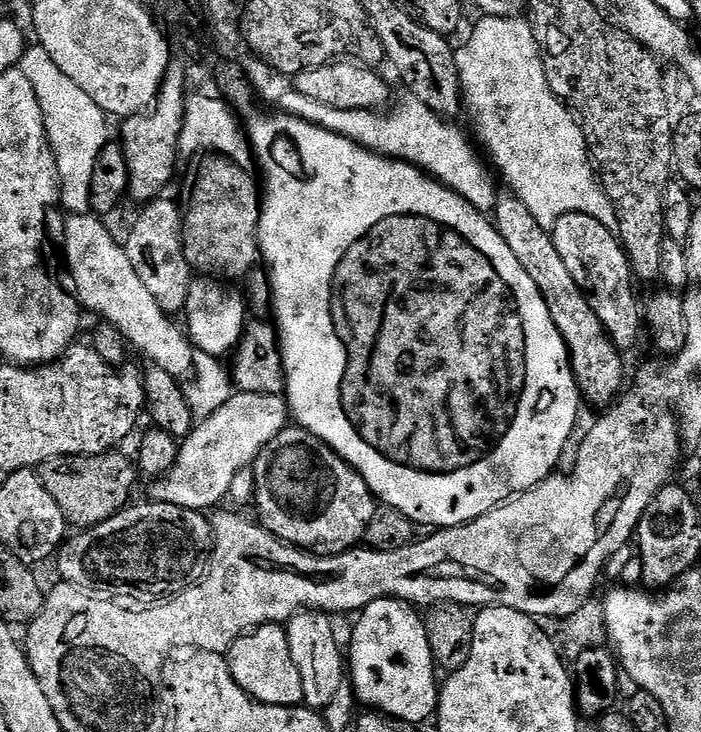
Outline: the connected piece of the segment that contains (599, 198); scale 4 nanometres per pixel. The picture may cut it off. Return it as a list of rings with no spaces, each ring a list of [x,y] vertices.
[[[520,14],[515,16],[481,15],[479,19],[480,21],[473,26],[472,33],[468,36],[468,41],[461,48],[457,47],[455,49],[456,65],[458,66],[458,74],[460,75],[460,95],[462,97],[463,107],[466,109],[466,116],[468,112],[473,126],[476,127],[477,134],[480,135],[481,142],[488,147],[488,152],[492,155],[492,160],[496,163],[496,168],[500,171],[501,178],[508,183],[505,185],[526,204],[526,210],[530,210],[530,214],[534,214],[534,218],[538,218],[538,226],[551,229],[552,225],[556,223],[556,220],[562,218],[562,214],[577,212],[578,214],[586,214],[590,218],[602,222],[602,226],[615,229],[616,215],[610,206],[610,202],[606,198],[604,189],[600,186],[593,165],[590,163],[588,146],[584,142],[584,135],[582,134],[580,125],[576,117],[572,115],[568,105],[563,104],[550,90],[550,82],[546,82],[544,63],[540,57],[540,47],[534,38],[534,30],[529,26],[527,19]]]

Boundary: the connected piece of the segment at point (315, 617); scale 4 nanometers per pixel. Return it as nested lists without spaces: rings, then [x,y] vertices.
[[[301,610],[286,625],[290,658],[294,658],[294,666],[298,666],[298,675],[302,677],[304,704],[313,710],[322,710],[328,706],[334,694],[346,682],[346,656],[342,648],[340,652],[332,620],[331,615],[323,612]]]

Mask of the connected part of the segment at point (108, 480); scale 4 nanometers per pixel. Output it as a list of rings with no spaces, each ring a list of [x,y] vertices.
[[[113,450],[97,456],[59,456],[40,465],[38,471],[42,486],[50,490],[54,502],[58,502],[58,510],[62,510],[65,521],[71,527],[73,524],[73,529],[93,528],[129,507],[138,468],[122,453],[123,451]]]

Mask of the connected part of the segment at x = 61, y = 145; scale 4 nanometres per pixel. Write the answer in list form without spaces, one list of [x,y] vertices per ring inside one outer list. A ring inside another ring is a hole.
[[[39,46],[25,47],[24,57],[21,58],[19,68],[22,74],[26,74],[27,81],[34,88],[34,94],[38,96],[38,106],[42,108],[42,118],[44,119],[44,134],[46,143],[52,147],[52,153],[56,159],[56,169],[60,175],[60,198],[59,207],[65,208],[68,214],[84,214],[90,209],[90,174],[94,172],[94,158],[109,143],[108,124],[106,114],[90,98],[90,94],[85,94],[72,79],[66,78],[62,70],[58,70],[54,58],[46,54],[46,50]]]

